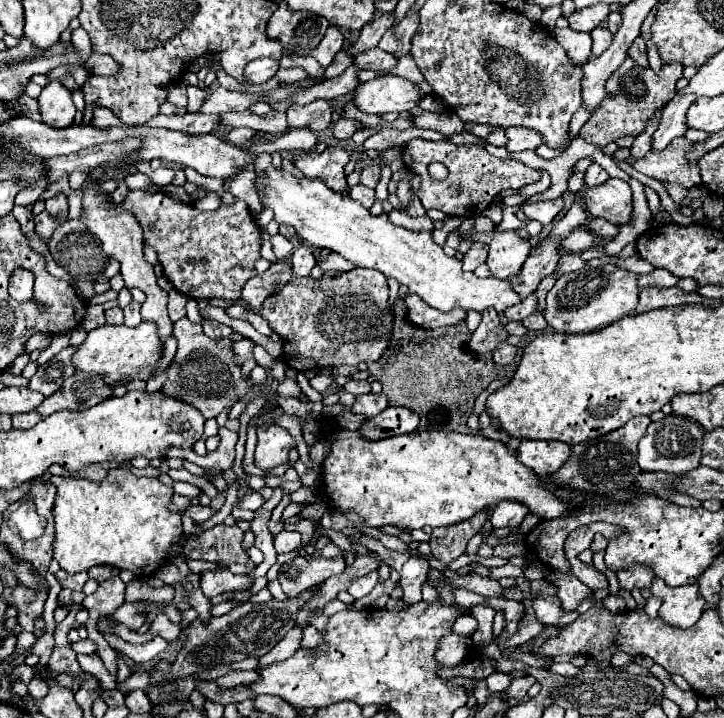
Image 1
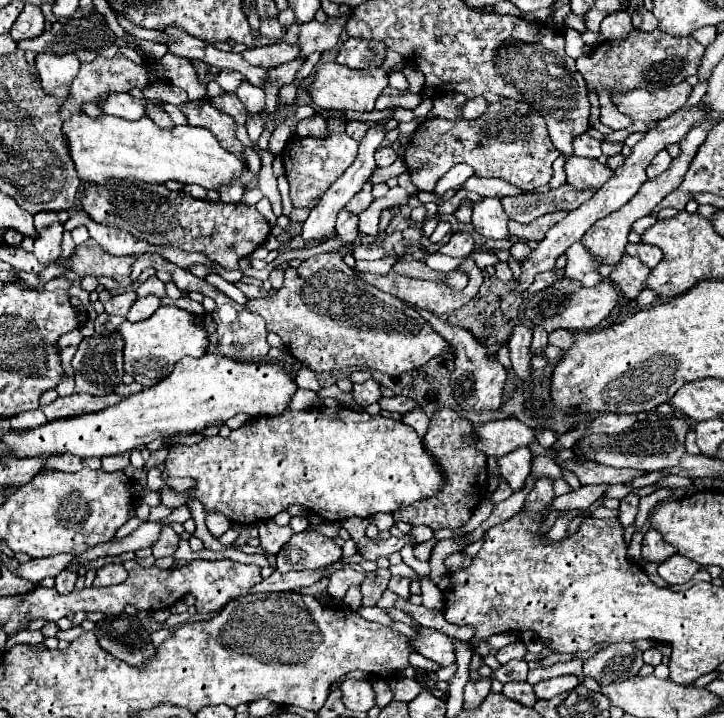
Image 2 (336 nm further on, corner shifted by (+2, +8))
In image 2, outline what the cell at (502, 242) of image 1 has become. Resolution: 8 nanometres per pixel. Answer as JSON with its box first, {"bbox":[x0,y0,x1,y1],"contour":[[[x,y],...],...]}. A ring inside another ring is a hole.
{"bbox":[472,199,510,239],"contour":[[[482,199],[474,205],[472,215],[474,229],[488,239],[510,239],[508,231],[508,215],[504,213],[500,199]]]}

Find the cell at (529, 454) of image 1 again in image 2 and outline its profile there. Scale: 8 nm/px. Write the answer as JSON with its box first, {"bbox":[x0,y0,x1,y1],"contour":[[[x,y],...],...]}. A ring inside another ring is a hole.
{"bbox":[474,419,536,455],"contour":[[[498,419],[482,425],[474,425],[474,435],[478,437],[478,449],[486,455],[508,455],[518,447],[530,447],[536,435],[530,427],[518,419]]]}

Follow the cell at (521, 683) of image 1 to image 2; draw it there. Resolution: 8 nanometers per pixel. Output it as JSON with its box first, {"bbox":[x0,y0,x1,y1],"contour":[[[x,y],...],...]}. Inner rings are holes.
{"bbox":[494,659,528,683],"contour":[[[514,659],[502,665],[494,673],[494,679],[498,679],[500,683],[510,683],[510,681],[526,681],[526,675],[528,675],[528,663],[524,659]]]}

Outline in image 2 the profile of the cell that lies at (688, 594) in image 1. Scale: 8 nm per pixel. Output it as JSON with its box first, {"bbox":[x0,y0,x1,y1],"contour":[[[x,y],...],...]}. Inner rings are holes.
{"bbox":[658,553,698,585],"contour":[[[674,553],[672,557],[668,557],[664,563],[660,563],[658,567],[658,575],[668,583],[678,583],[678,585],[684,585],[684,583],[690,583],[692,581],[692,575],[698,571],[698,563]]]}

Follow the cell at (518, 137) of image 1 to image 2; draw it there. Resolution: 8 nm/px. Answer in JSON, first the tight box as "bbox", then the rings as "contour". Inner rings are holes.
{"bbox":[462,97,488,119],"contour":[[[484,97],[470,99],[470,101],[466,101],[466,105],[462,109],[462,117],[464,119],[478,119],[478,115],[484,115],[486,107],[488,107],[488,101]]]}

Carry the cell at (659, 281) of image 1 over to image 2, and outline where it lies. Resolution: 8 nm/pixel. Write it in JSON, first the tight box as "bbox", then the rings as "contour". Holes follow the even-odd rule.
{"bbox":[626,243,662,269],"contour":[[[628,243],[626,245],[626,253],[632,255],[632,257],[638,257],[644,265],[648,265],[650,269],[656,267],[660,261],[662,261],[662,251],[658,247],[652,247],[652,245],[646,245],[646,243]]]}

